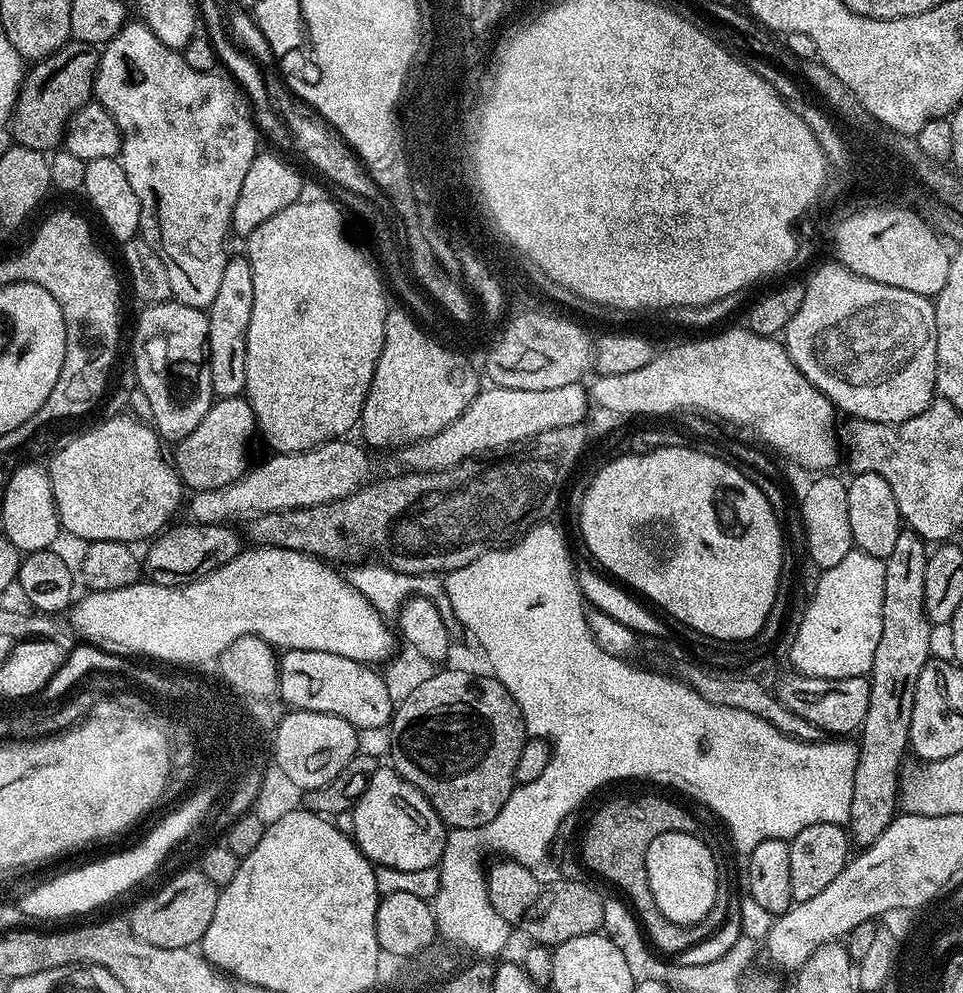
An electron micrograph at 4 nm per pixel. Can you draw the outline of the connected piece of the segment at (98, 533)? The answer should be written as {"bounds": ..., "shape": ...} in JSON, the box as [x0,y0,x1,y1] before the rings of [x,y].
{"bounds":[46,419,182,544],"shape":[[[105,419],[97,428],[74,437],[69,444],[57,450],[52,465],[47,465],[46,471],[52,479],[61,529],[83,542],[105,540],[132,544],[136,540],[147,541],[165,531],[164,523],[175,514],[180,504],[182,481],[175,467],[169,461],[167,464],[160,453],[161,437],[147,423],[144,425],[126,419]]]}

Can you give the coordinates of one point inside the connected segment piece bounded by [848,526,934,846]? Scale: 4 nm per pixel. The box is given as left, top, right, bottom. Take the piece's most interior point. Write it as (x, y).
(904, 650)

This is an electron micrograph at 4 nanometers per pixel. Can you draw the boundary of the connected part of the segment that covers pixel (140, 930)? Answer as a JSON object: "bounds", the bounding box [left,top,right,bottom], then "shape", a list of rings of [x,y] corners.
{"bounds":[130,870,218,948],"shape":[[[199,870],[180,872],[165,888],[148,896],[130,915],[132,932],[142,942],[150,942],[150,946],[163,948],[192,948],[204,939],[210,926],[210,918],[214,918],[218,889]]]}

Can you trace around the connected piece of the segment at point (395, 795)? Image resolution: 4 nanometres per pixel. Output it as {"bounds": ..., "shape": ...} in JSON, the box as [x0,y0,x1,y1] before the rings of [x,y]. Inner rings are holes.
{"bounds":[350,766,446,872],"shape":[[[391,766],[377,767],[370,778],[362,798],[358,798],[356,807],[350,813],[352,819],[351,835],[361,852],[381,869],[393,868],[396,872],[424,872],[427,868],[435,869],[444,857],[446,825],[440,815],[432,809],[432,804],[410,782],[406,782]]]}

